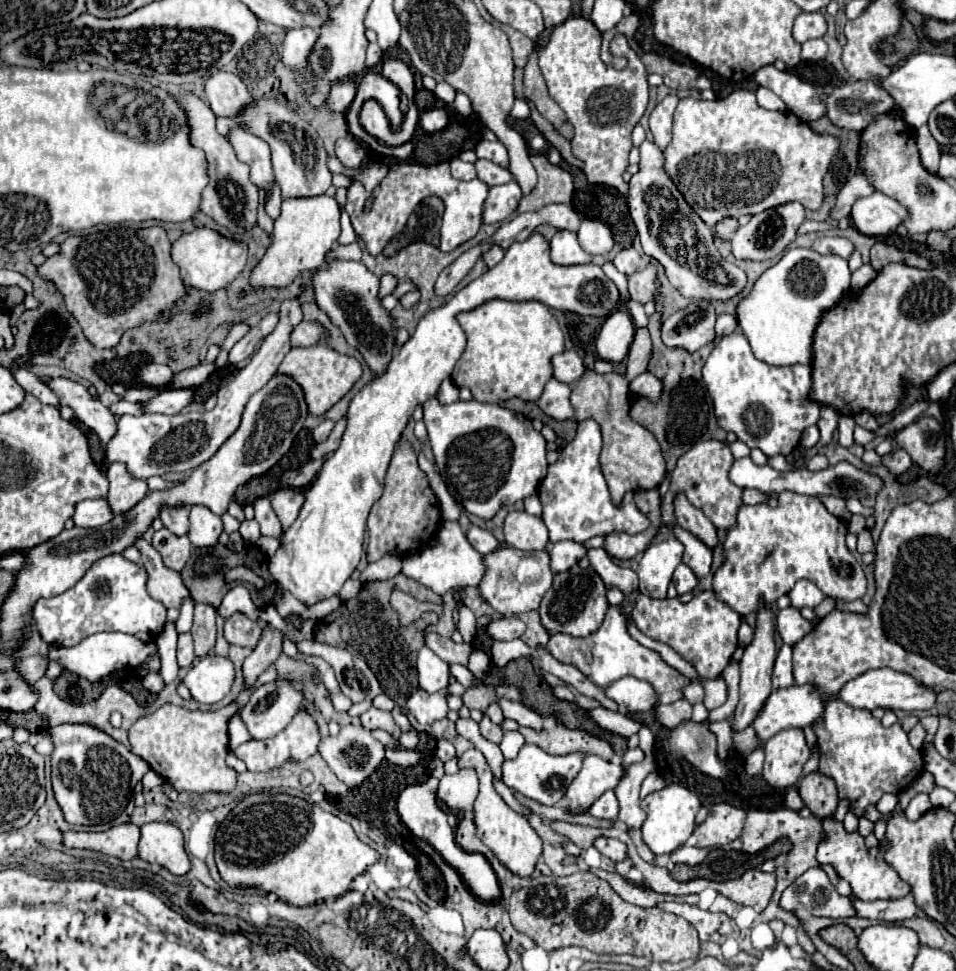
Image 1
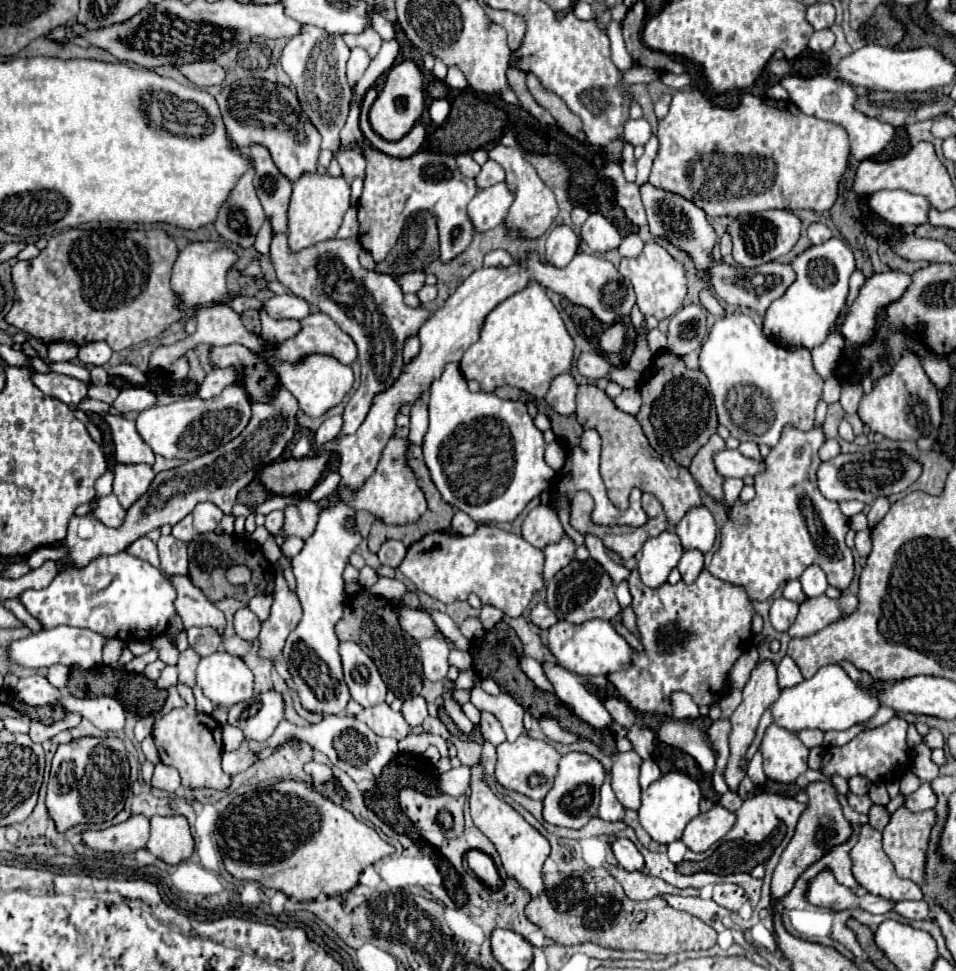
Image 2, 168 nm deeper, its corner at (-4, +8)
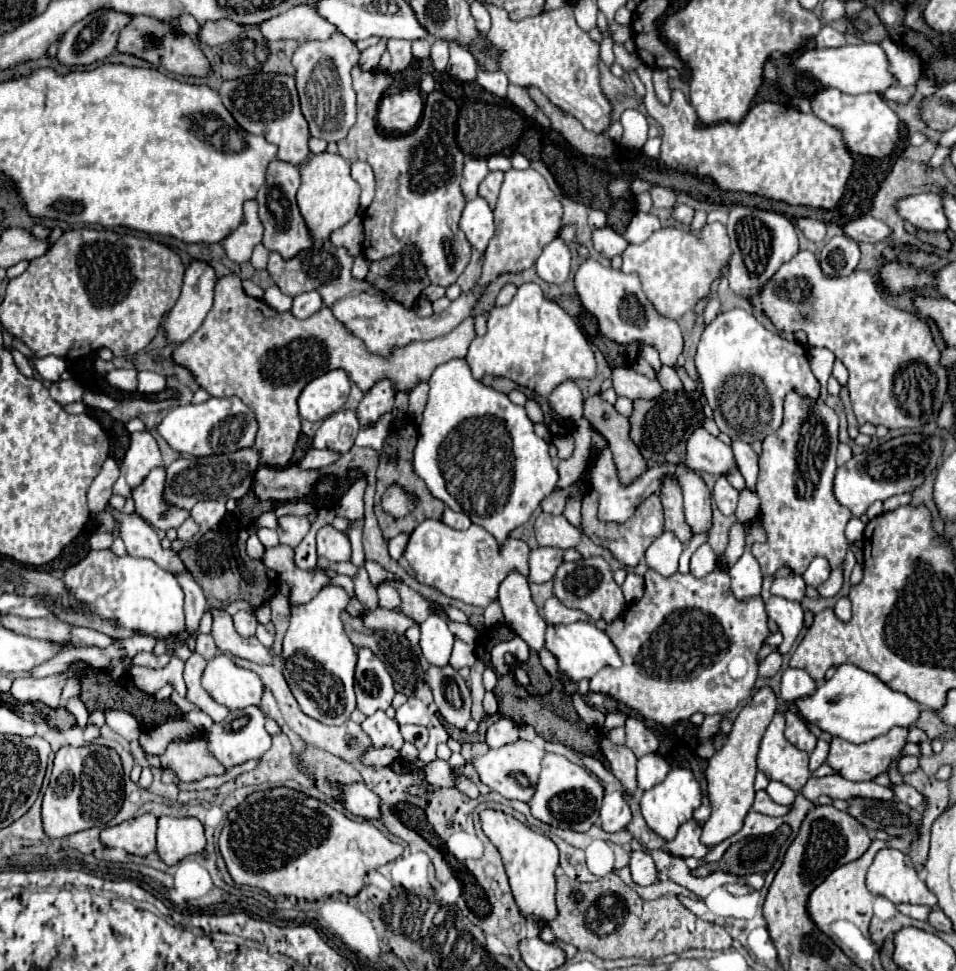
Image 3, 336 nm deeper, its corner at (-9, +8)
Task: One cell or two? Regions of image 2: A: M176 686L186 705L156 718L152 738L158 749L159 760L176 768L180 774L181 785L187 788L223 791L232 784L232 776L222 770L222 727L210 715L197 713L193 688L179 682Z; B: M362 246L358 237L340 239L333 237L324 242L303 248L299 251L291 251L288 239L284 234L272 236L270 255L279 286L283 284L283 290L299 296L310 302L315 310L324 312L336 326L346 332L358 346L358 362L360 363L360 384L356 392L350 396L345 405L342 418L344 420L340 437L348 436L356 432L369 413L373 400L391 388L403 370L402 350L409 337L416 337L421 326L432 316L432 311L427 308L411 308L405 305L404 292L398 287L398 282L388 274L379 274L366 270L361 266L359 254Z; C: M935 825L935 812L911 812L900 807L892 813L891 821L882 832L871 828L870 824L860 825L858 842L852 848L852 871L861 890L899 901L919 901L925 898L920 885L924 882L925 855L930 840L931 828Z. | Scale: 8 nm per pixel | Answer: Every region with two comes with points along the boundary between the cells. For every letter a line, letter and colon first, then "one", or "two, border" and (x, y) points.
A: one
B: one
C: two, border (882, 832), (882, 850), (893, 864), (895, 872), (901, 877), (911, 879), (919, 885)

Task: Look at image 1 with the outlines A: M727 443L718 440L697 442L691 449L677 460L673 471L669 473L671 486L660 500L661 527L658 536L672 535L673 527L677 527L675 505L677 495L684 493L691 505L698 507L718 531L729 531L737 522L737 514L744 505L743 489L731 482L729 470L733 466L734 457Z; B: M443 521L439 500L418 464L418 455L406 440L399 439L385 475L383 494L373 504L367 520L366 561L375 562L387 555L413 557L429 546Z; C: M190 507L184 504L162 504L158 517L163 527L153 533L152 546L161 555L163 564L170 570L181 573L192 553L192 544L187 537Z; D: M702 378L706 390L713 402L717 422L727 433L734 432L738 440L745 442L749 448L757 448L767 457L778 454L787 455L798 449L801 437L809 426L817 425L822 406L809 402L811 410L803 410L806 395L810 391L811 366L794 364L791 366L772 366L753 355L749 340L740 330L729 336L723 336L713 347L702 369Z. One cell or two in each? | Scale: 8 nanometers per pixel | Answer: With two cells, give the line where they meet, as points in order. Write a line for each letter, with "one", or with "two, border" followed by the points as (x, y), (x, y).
A: one
B: one
C: two, border (163, 526), (177, 535), (185, 535)
D: one

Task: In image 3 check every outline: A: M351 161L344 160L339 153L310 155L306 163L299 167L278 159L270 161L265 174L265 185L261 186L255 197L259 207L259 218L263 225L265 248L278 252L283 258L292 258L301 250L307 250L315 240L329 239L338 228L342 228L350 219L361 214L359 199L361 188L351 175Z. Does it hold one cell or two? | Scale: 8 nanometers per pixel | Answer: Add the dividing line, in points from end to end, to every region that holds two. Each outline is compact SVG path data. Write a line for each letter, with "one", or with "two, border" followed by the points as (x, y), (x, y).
A: two, border (299, 167), (300, 185), (296, 193), (296, 205), (309, 236), (313, 240)

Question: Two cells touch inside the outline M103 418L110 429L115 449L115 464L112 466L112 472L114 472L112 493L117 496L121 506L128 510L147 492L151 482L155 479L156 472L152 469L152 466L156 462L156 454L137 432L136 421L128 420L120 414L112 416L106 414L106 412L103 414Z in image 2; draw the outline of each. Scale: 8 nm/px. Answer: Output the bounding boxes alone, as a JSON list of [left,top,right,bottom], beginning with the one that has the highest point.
[[103,414,156,466],[112,464,156,510]]

